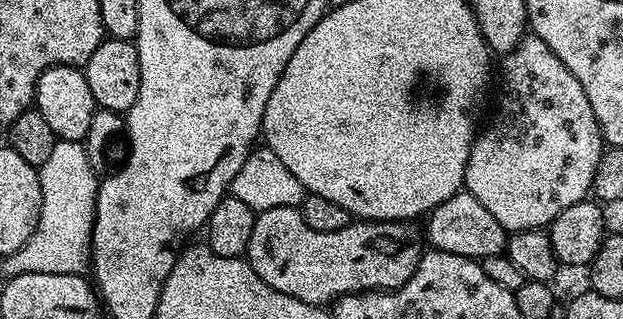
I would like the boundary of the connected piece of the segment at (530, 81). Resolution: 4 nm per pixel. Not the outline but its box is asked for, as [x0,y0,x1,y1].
[464,32,604,231]

